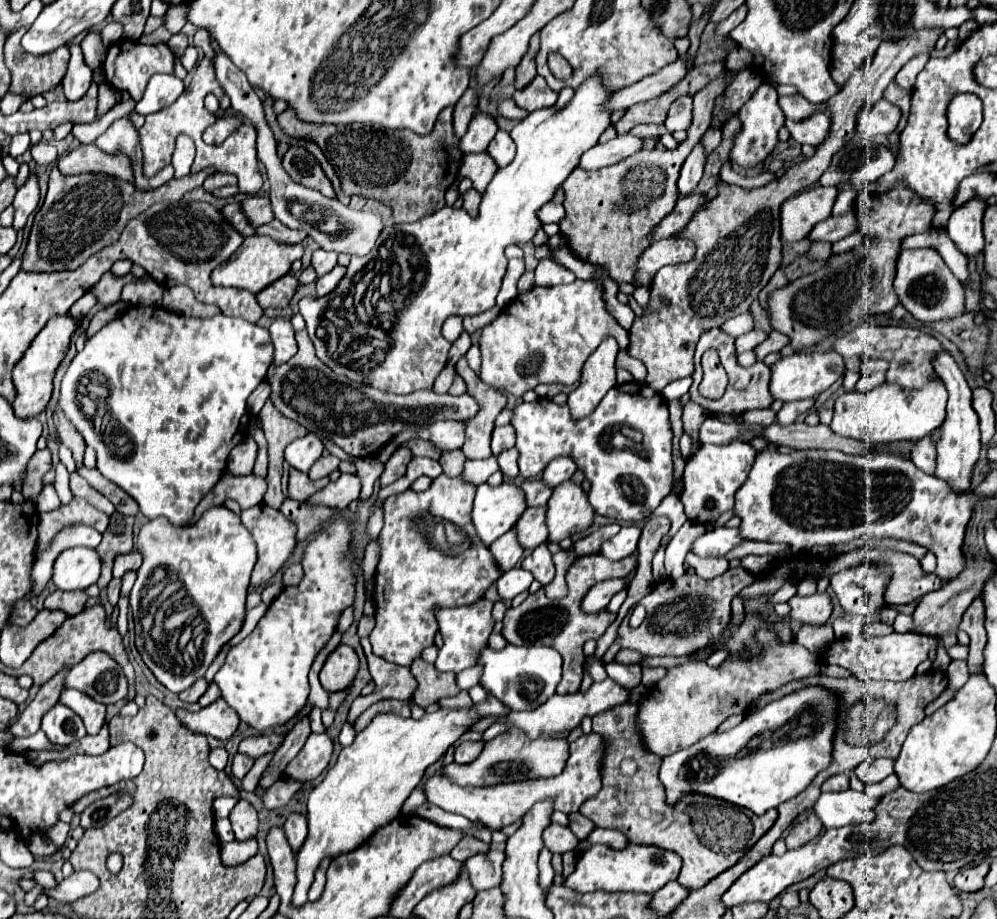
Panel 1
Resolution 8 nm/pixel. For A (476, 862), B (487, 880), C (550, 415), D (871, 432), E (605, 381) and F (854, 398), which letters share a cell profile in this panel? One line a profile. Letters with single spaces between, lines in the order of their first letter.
A B
C
D F
E

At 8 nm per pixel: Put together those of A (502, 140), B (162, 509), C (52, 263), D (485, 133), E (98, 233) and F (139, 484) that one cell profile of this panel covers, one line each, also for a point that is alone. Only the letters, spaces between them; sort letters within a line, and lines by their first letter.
A
B F
C E
D

